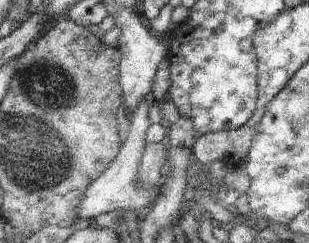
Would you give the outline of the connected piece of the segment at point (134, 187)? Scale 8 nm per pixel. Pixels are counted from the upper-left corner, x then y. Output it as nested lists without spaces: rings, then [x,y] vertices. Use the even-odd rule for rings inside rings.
[[[150,100],[142,102],[140,111],[130,119],[132,125],[127,137],[127,141],[121,147],[113,164],[104,172],[86,191],[86,197],[82,197],[82,203],[78,207],[78,219],[94,219],[98,215],[110,213],[116,209],[139,209],[147,207],[149,203],[160,197],[160,188],[144,189],[138,185],[138,177],[140,177],[140,163],[144,157],[146,148],[146,131],[152,125],[150,117],[148,117],[148,109],[150,109]]]

